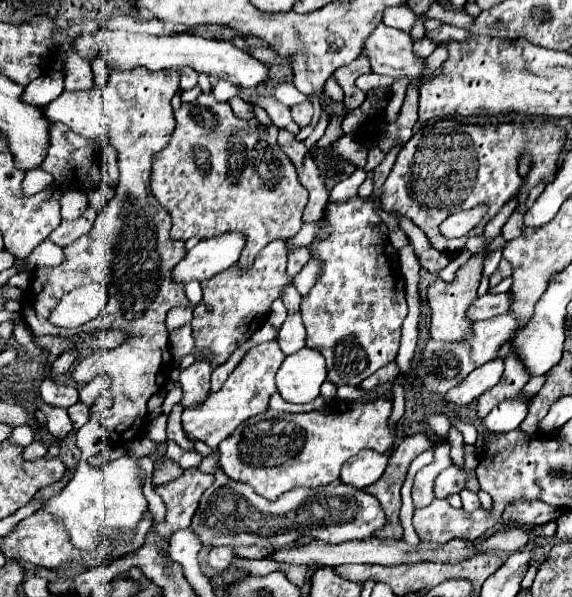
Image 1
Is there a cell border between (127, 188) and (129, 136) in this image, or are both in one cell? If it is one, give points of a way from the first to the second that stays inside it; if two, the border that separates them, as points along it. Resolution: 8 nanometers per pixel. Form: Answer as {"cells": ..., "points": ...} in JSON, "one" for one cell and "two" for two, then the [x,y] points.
{"cells":"one","points":[[130,173]]}

